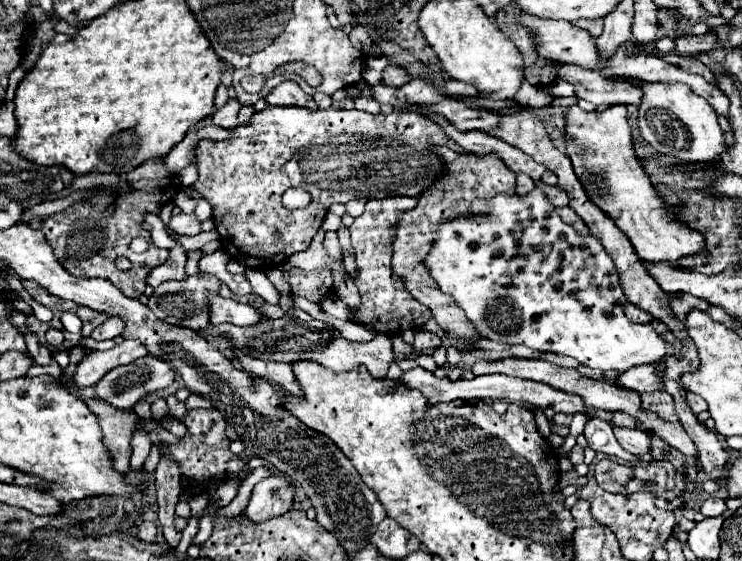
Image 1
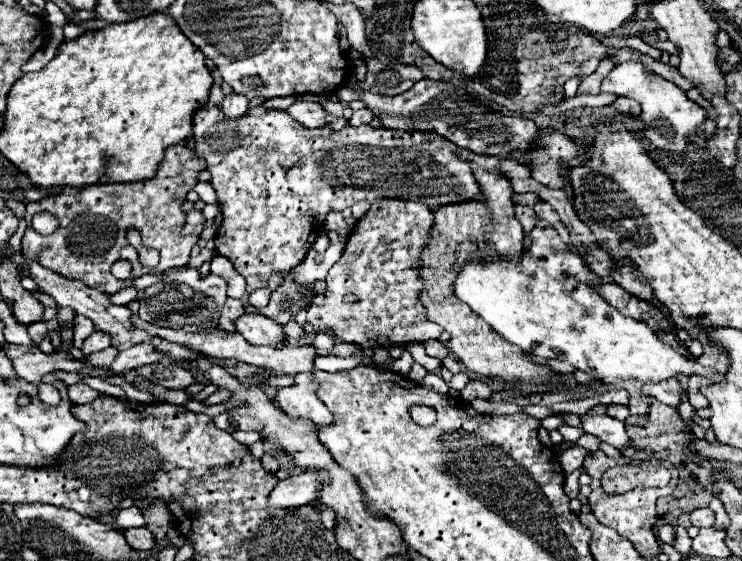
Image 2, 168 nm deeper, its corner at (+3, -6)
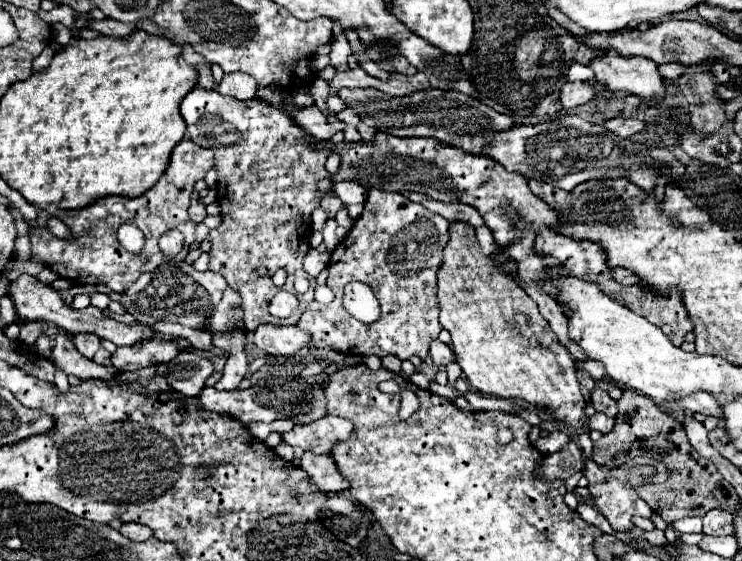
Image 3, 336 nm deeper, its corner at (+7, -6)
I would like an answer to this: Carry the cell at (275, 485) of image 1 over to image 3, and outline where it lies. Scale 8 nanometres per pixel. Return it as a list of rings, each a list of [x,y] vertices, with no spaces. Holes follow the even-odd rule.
[[[304,451],[300,467],[312,477],[312,483],[326,493],[340,493],[348,489],[348,479],[342,477],[332,455],[314,455],[310,451]]]

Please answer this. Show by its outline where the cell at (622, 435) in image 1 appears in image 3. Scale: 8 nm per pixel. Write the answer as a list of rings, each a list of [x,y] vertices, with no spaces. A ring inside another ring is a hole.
[[[594,413],[592,417],[590,417],[590,429],[596,429],[596,431],[600,431],[600,433],[608,433],[610,429],[612,429],[612,425],[614,425],[614,419],[610,419],[608,415],[604,415],[604,413]]]

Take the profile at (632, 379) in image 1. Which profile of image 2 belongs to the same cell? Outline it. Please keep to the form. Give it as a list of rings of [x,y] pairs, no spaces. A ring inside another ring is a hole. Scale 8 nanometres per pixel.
[[[666,379],[666,381],[658,381],[658,383],[644,383],[640,389],[644,395],[652,395],[656,397],[660,403],[672,405],[676,407],[680,403],[680,383],[676,379]]]

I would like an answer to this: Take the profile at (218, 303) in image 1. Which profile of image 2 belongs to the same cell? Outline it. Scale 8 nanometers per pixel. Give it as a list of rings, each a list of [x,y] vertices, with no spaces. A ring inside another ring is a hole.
[[[244,313],[234,321],[234,329],[252,345],[280,347],[284,343],[282,327],[260,313]]]

